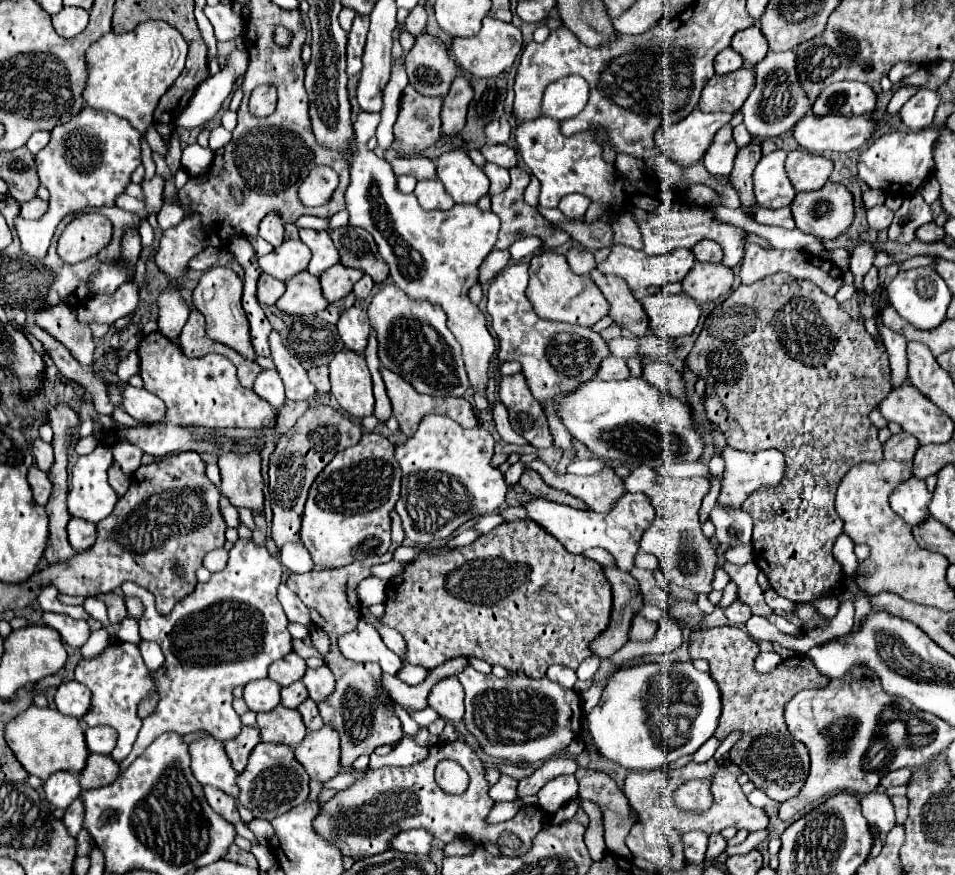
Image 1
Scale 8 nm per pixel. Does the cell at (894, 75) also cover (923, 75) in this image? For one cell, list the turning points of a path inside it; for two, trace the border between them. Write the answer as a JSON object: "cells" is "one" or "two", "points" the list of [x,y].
{"cells":"two","points":[[900,84],[904,78],[908,78],[909,76],[911,76],[911,74],[915,73],[920,67]]}

